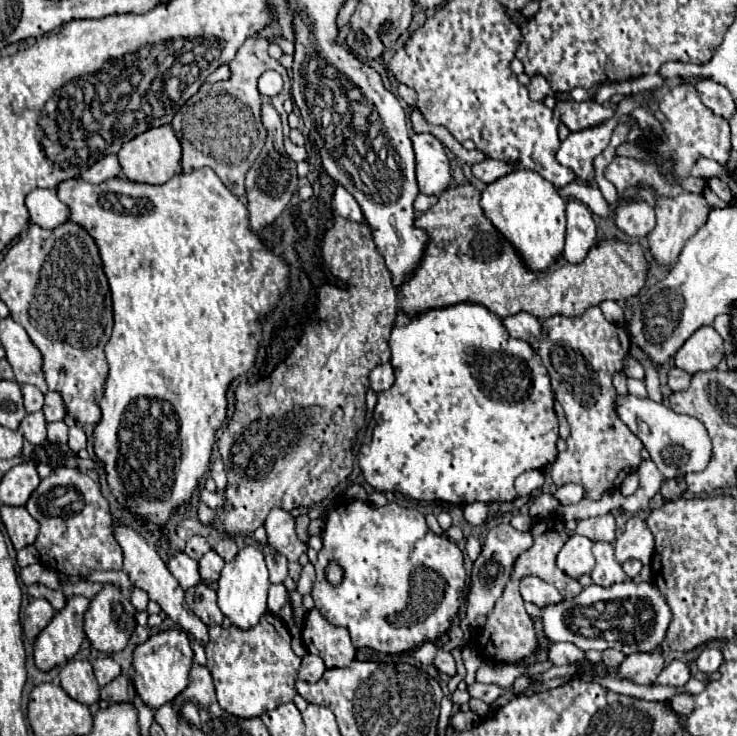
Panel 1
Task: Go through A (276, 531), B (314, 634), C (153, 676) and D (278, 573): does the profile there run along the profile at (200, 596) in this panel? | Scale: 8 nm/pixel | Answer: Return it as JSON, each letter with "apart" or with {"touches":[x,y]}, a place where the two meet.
{"A":"apart","B":"apart","C":"apart","D":"apart"}

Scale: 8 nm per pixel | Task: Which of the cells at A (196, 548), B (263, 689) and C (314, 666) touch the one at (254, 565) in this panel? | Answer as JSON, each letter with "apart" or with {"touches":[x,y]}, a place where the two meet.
{"A":"apart","B":{"touches":[248,629]},"C":"apart"}

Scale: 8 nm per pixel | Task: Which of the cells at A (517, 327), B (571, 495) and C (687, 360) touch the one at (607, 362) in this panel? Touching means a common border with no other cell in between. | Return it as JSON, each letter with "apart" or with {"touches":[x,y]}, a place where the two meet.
{"A":{"touches":[541,334]},"B":{"touches":[575,485]},"C":"apart"}

